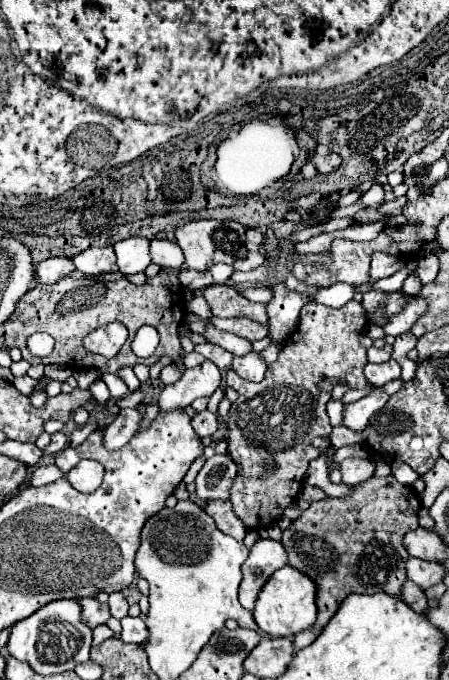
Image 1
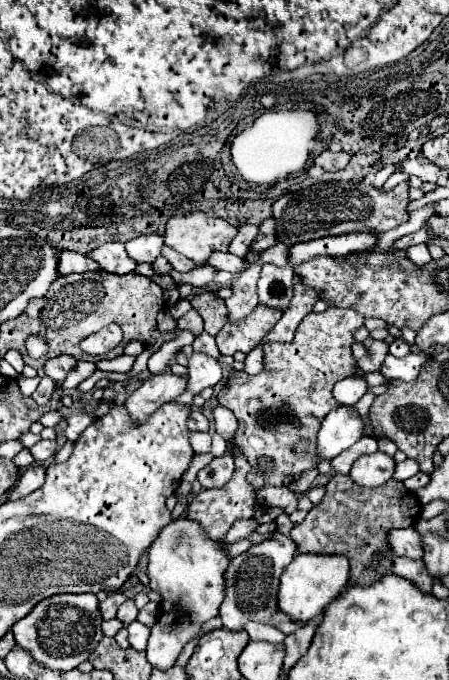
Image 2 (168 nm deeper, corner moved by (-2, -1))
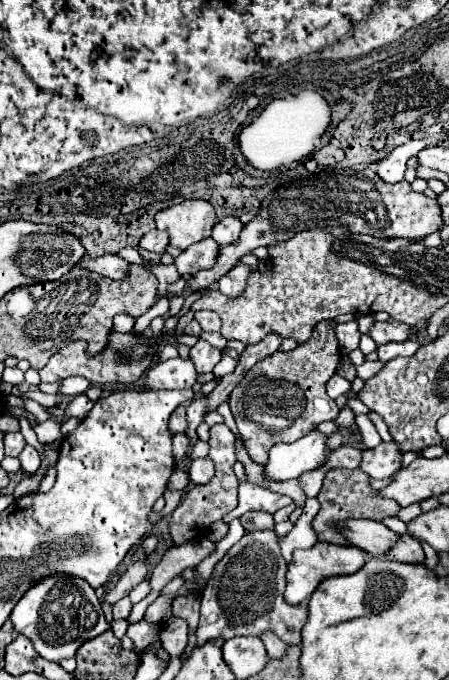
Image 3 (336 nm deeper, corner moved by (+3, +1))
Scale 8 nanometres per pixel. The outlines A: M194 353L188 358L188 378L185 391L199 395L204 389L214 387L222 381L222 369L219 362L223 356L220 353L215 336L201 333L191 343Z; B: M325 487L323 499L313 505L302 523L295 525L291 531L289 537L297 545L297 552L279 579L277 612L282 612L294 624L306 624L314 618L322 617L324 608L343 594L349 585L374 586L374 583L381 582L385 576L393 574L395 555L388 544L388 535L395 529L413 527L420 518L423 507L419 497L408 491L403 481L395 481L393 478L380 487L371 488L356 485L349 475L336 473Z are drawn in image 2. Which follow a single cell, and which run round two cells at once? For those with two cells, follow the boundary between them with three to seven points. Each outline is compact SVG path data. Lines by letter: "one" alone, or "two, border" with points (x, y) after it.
A: two, border (194, 352), (206, 354), (218, 362)
B: two, border (297, 552), (341, 554), (348, 561), (348, 582), (350, 584)

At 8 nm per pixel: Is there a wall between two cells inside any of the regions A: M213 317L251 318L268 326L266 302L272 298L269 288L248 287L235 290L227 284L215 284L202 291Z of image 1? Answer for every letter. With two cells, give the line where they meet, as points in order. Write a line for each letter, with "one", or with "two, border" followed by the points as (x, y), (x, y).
A: two, border (238, 290), (247, 299), (264, 305)

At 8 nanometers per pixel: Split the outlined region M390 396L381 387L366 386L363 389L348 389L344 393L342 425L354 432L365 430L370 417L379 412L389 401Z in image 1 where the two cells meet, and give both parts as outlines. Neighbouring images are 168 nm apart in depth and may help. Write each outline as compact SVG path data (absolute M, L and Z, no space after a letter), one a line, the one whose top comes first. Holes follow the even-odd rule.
M368 385L363 389L348 389L347 392L344 393L341 401L343 403L355 402L367 396L368 393L372 393L373 386Z
M373 387L372 393L368 393L361 400L343 403L342 425L354 432L365 430L370 417L379 412L389 401L390 396L383 392L381 387Z

